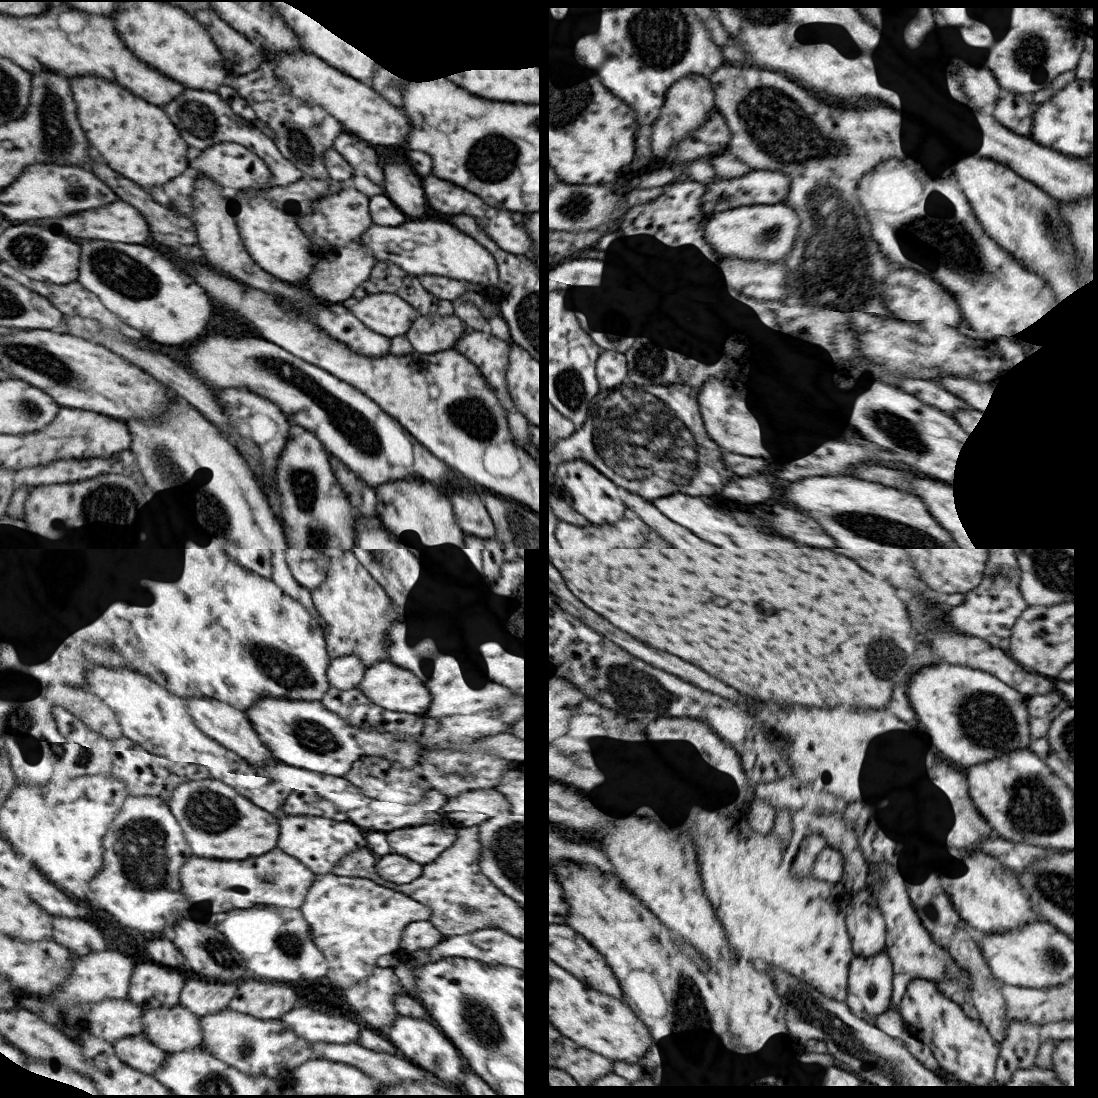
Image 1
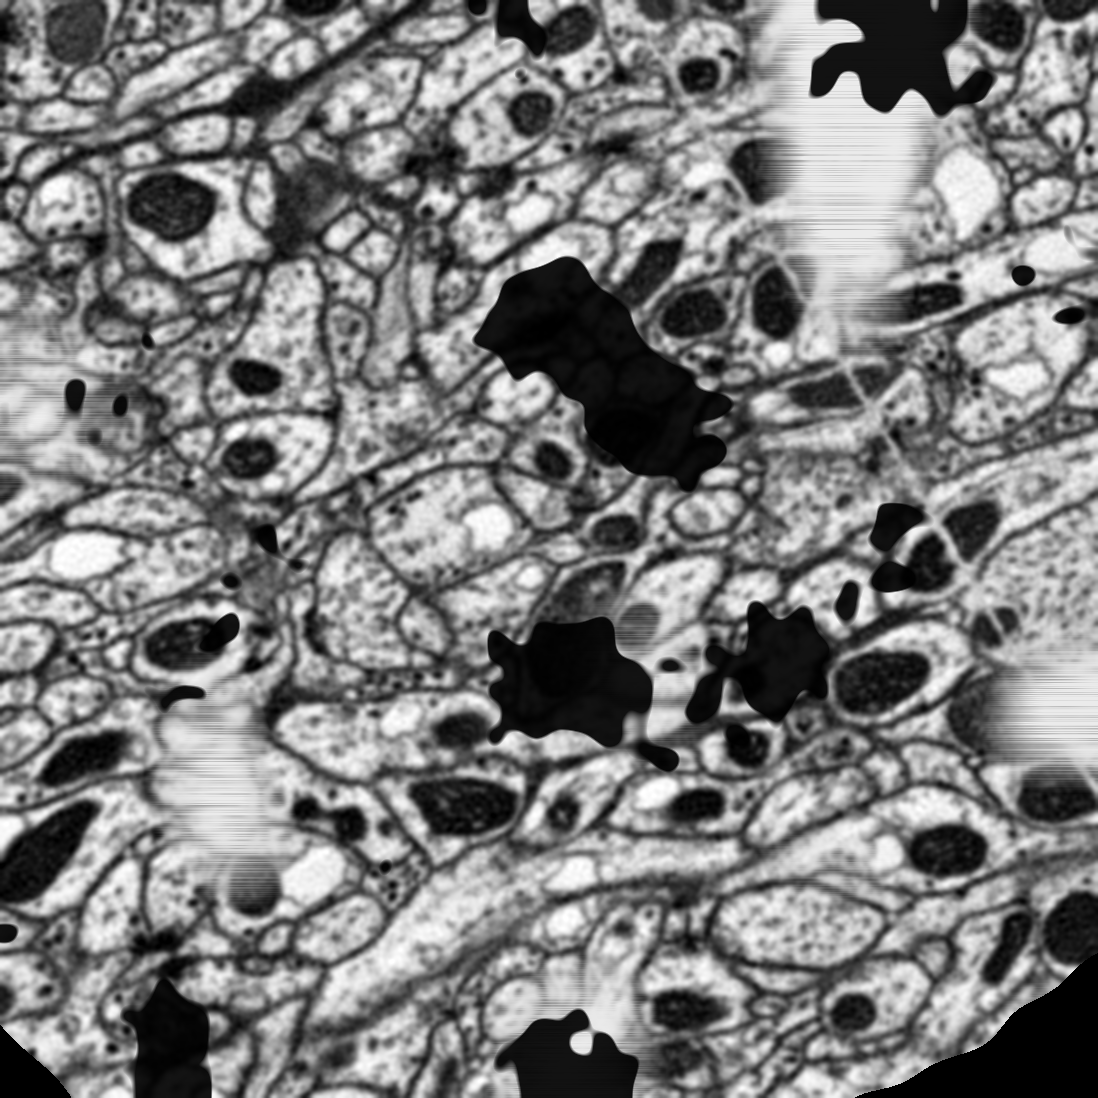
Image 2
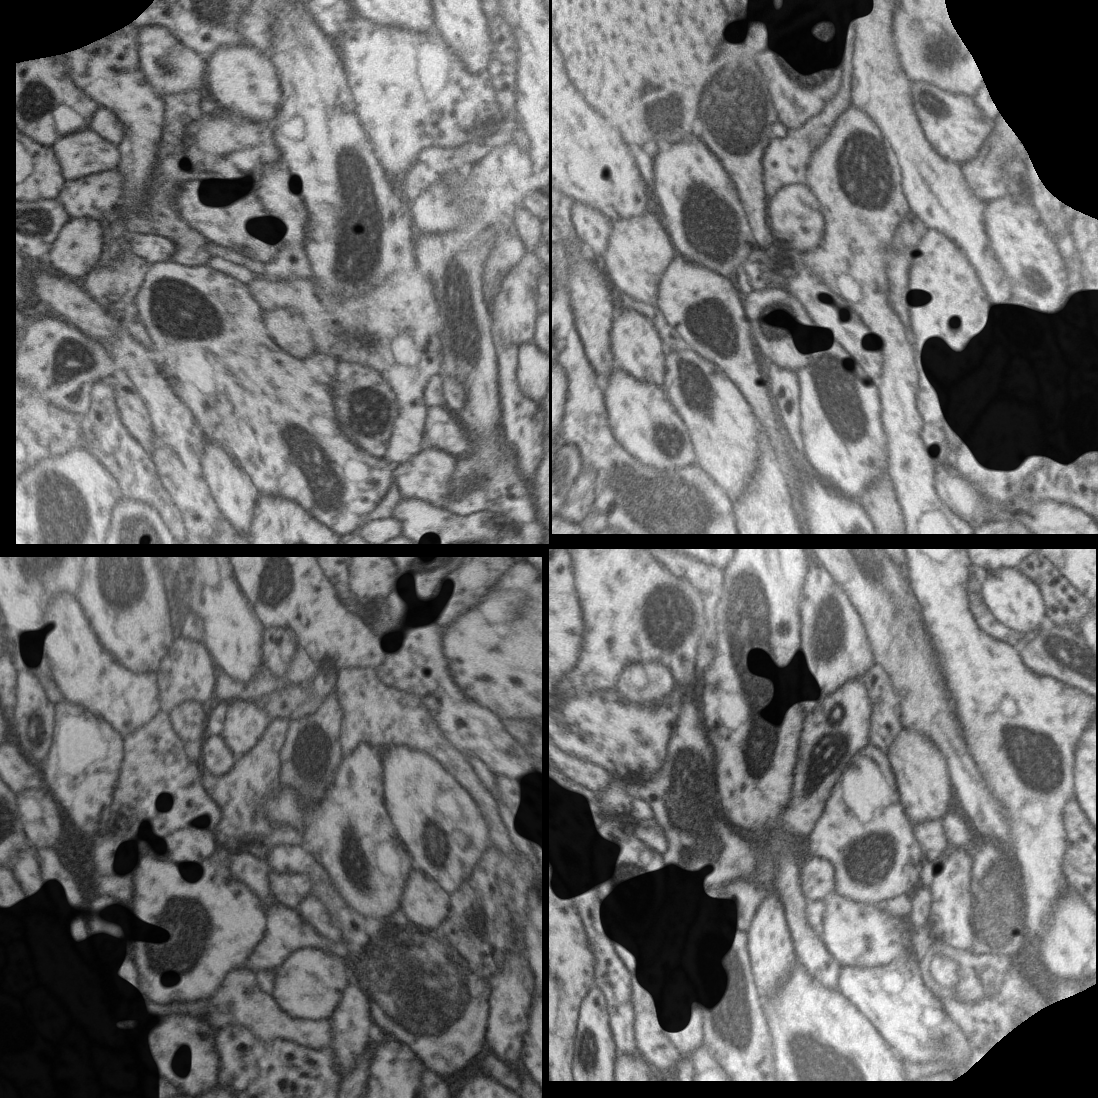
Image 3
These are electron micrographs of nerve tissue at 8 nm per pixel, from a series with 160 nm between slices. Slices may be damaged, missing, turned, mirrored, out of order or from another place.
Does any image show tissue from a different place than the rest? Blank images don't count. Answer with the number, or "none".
none

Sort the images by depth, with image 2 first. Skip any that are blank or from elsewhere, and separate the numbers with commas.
2, 3, 1

